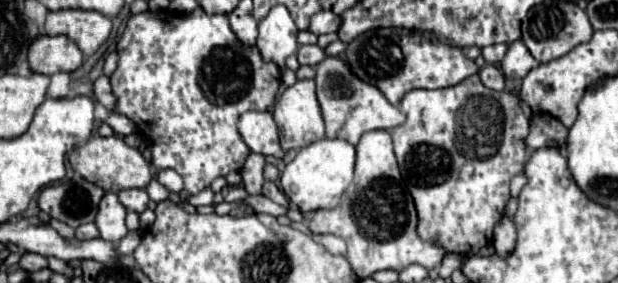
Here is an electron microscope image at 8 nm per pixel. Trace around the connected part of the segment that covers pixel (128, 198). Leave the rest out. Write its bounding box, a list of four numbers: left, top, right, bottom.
[119,190,149,212]

